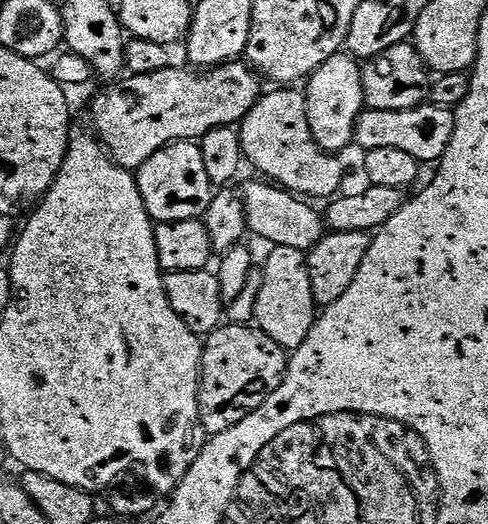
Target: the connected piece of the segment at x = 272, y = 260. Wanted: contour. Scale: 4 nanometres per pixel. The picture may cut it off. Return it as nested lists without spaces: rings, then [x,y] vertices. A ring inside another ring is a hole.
[[[274,247],[271,252],[271,255],[266,259],[266,264],[261,264],[260,267],[262,284],[260,285],[260,297],[256,297],[254,323],[261,331],[268,333],[268,337],[272,337],[272,341],[276,341],[276,345],[280,345],[288,353],[293,353],[297,347],[304,345],[316,318],[316,304],[312,297],[312,281],[306,264],[307,252],[287,247]]]

